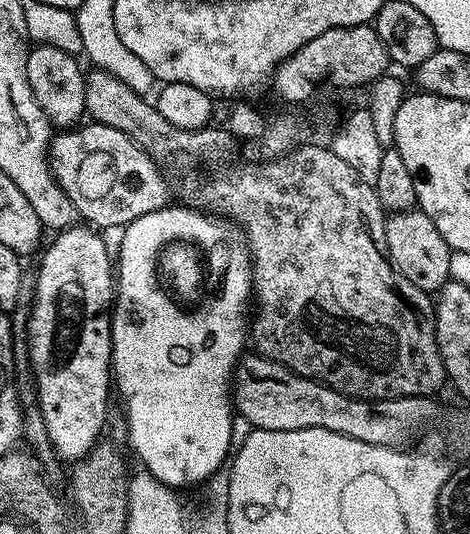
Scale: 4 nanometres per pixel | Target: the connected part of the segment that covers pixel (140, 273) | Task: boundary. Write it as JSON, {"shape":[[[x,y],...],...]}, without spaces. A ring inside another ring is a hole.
{"shape":[[[192,206],[173,207],[143,214],[125,225],[120,233],[121,249],[115,252],[115,299],[109,321],[113,343],[111,380],[116,395],[117,392],[121,395],[129,444],[141,459],[140,467],[167,487],[186,490],[192,484],[204,485],[222,471],[224,464],[221,463],[230,459],[234,447],[235,409],[231,389],[237,361],[246,351],[245,340],[247,344],[251,336],[253,266],[248,251],[241,250],[237,268],[223,269],[221,285],[208,296],[204,288],[209,276],[197,248],[244,249],[244,235],[228,218],[206,214]],[[169,292],[190,304],[190,308],[169,308]]]}

